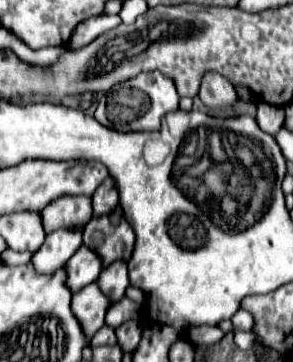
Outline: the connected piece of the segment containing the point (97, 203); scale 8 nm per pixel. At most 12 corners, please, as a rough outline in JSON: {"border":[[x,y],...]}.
{"border":[[107,177],[93,193],[93,215],[119,205],[115,179]]}

